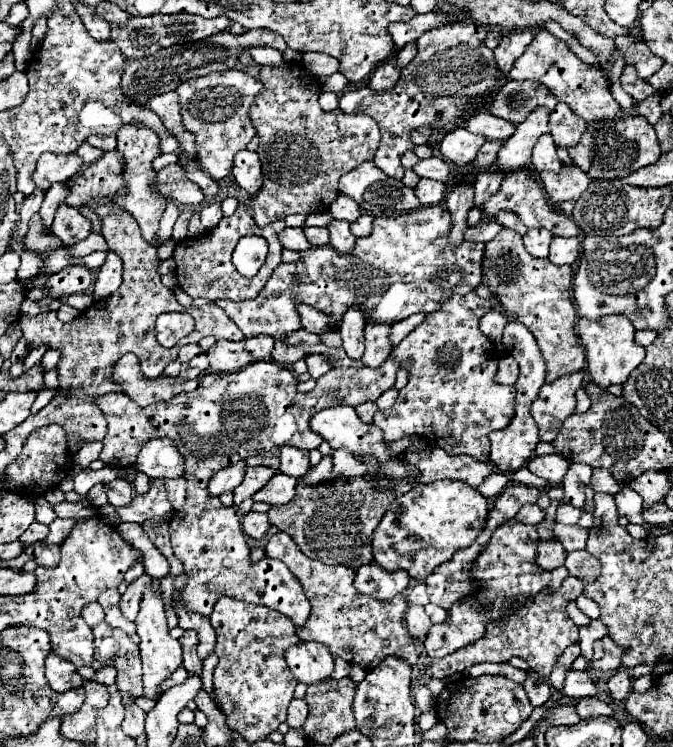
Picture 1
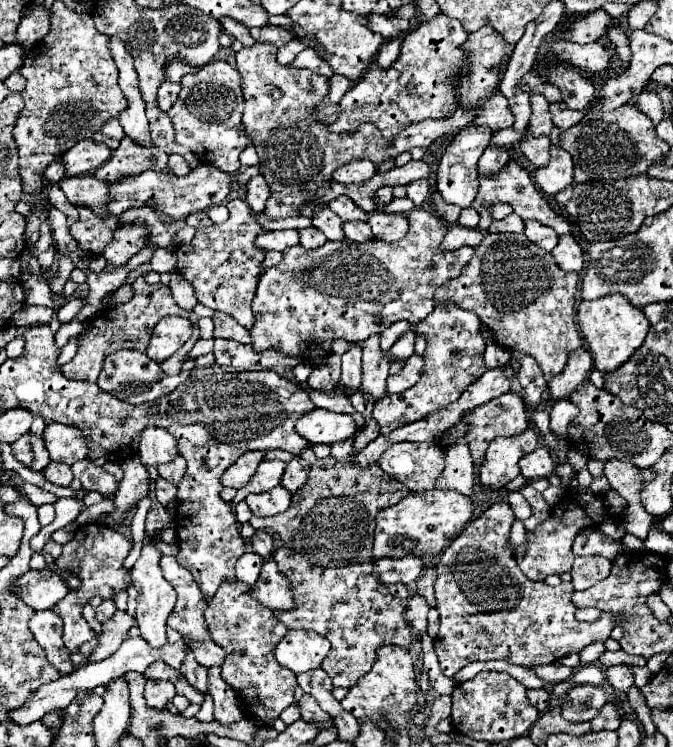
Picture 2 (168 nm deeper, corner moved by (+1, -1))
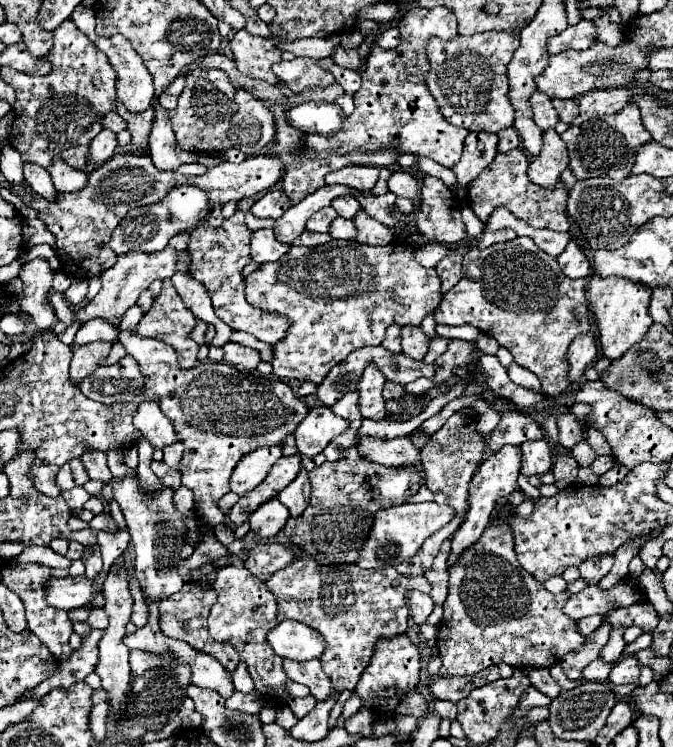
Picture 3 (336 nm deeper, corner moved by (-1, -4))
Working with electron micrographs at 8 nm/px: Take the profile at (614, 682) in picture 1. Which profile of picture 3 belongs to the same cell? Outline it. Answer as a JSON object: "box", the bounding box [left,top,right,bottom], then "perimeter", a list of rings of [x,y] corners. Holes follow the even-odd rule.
{"box":[610,657,640,685],"perimeter":[[[626,657],[626,659],[620,659],[612,671],[610,671],[610,683],[614,685],[628,685],[628,683],[636,683],[638,681],[638,675],[640,675],[640,665],[638,661],[632,657]]]}

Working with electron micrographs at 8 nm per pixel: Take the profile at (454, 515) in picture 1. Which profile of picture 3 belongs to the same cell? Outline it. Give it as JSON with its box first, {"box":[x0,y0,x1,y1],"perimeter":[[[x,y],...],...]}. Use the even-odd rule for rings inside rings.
{"box":[356,501,456,569],"perimeter":[[[436,501],[404,503],[404,505],[398,505],[398,507],[384,509],[384,511],[376,513],[370,537],[368,537],[368,541],[366,541],[356,563],[360,567],[366,567],[366,569],[396,567],[404,559],[410,559],[432,533],[436,533],[438,529],[448,525],[454,515],[456,515],[456,511],[450,505],[438,505]]]}

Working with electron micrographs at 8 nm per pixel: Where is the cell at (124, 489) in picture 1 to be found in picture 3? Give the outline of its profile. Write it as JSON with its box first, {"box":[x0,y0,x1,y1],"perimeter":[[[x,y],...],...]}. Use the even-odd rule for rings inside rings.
{"box":[82,451,112,483],"perimeter":[[[86,451],[82,455],[82,463],[84,463],[84,469],[88,473],[90,479],[94,481],[102,481],[102,483],[108,483],[112,479],[110,475],[110,469],[106,465],[106,455],[104,453],[94,453],[94,451]]]}

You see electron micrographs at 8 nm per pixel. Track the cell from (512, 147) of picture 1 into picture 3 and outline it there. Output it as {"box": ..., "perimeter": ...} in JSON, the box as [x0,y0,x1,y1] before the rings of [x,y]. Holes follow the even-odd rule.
{"box":[530,91,558,131],"perimeter":[[[534,91],[532,97],[530,97],[530,103],[532,103],[532,109],[534,109],[534,121],[536,121],[536,125],[542,131],[554,129],[554,125],[558,123],[558,113],[552,107],[552,101],[544,93]]]}

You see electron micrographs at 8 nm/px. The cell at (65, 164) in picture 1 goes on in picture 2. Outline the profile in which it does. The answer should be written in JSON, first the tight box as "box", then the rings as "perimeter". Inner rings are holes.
{"box":[62,138,112,176],"perimeter":[[[86,138],[62,156],[64,156],[66,174],[80,176],[80,174],[88,174],[100,168],[112,156],[112,150],[102,142],[98,144],[92,138]]]}

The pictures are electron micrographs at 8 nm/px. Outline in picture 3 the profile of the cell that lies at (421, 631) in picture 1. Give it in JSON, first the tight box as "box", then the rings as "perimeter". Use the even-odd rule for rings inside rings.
{"box":[408,591,434,625],"perimeter":[[[410,591],[408,593],[408,605],[410,605],[410,615],[412,615],[416,625],[422,625],[434,609],[434,603],[432,603],[430,595],[420,593],[420,591]]]}

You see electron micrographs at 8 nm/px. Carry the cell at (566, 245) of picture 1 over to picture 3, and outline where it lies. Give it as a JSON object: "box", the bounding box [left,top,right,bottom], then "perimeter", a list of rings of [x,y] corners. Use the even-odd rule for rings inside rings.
{"box":[558,241,590,279],"perimeter":[[[570,241],[568,247],[564,249],[564,253],[558,255],[558,263],[560,263],[564,275],[568,275],[570,279],[590,275],[590,261],[586,259],[586,255],[578,249],[578,245],[574,241]]]}

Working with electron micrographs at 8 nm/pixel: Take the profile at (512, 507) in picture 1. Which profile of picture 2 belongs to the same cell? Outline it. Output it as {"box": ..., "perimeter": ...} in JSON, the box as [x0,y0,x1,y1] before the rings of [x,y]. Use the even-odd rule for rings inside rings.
{"box":[434,504,618,678],"perimeter":[[[494,504],[480,518],[472,520],[440,556],[440,562],[436,566],[438,580],[434,586],[438,600],[436,610],[440,612],[440,632],[434,640],[434,650],[438,654],[440,668],[448,678],[452,678],[458,670],[476,660],[506,660],[510,664],[528,668],[552,664],[566,654],[580,652],[584,646],[596,640],[606,642],[612,628],[618,626],[618,614],[614,612],[602,612],[596,622],[578,622],[574,618],[576,606],[570,602],[570,596],[574,592],[572,582],[562,582],[560,586],[552,588],[544,582],[530,582],[522,574],[508,542],[514,520],[516,518],[510,504]],[[476,614],[488,614],[488,620],[474,620]]]}

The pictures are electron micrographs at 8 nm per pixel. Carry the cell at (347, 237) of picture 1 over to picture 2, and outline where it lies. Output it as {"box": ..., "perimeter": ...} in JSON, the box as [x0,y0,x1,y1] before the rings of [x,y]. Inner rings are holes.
{"box":[312,208,344,240],"perimeter":[[[322,208],[314,218],[312,218],[312,226],[318,228],[320,232],[324,232],[324,236],[328,240],[344,240],[342,234],[342,220],[338,214],[334,214],[330,208]]]}

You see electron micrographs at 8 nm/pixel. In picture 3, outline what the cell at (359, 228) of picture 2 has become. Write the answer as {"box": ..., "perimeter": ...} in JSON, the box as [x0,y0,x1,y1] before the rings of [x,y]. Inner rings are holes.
{"box":[330,217,356,239],"perimeter":[[[338,217],[334,219],[332,223],[332,229],[330,229],[330,235],[334,239],[354,239],[356,237],[356,227],[350,219],[344,219],[344,217]]]}

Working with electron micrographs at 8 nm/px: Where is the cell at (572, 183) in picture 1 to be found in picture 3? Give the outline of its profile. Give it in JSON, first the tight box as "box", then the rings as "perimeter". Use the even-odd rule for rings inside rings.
{"box":[528,129,568,187],"perimeter":[[[554,129],[544,133],[542,153],[530,161],[528,177],[540,187],[552,187],[558,183],[562,171],[568,169],[568,149]]]}

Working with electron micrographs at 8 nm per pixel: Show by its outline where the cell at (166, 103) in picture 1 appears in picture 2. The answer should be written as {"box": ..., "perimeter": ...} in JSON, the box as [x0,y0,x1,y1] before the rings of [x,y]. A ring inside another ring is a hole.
{"box":[158,82,180,110],"perimeter":[[[164,82],[160,88],[158,88],[158,106],[160,110],[170,110],[172,104],[176,102],[178,98],[178,92],[180,92],[180,84],[178,82]]]}

